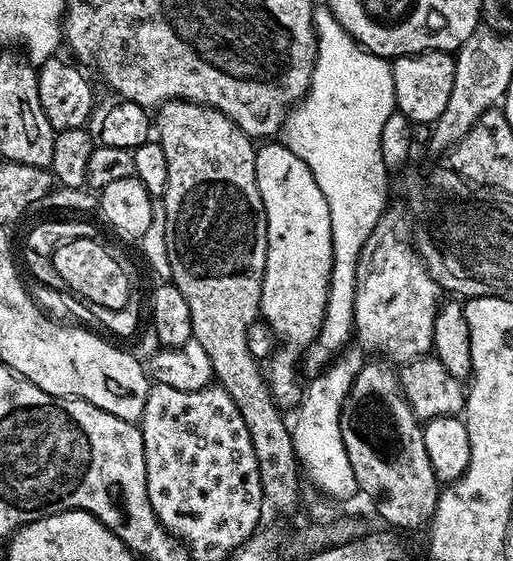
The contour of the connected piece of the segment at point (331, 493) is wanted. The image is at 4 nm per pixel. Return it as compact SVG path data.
M356 343L346 345L318 377L312 378L309 385L304 386L303 396L296 410L297 422L292 422L291 425L293 446L308 484L337 503L342 503L348 497L358 496L359 493L355 471L351 471L351 459L347 459L347 447L343 447L341 408L347 399L349 388L353 386L354 379L365 364L366 350Z

